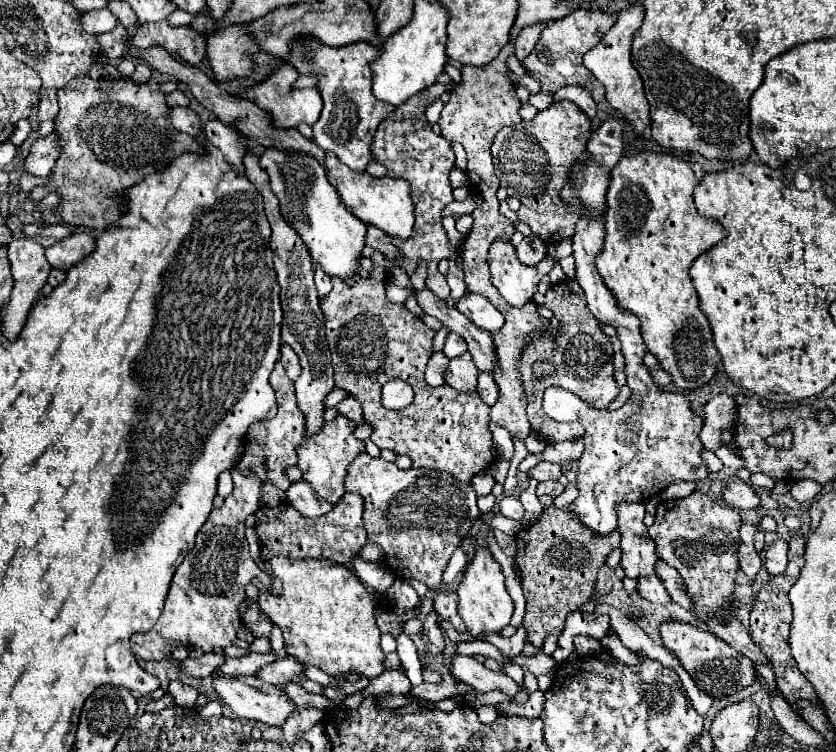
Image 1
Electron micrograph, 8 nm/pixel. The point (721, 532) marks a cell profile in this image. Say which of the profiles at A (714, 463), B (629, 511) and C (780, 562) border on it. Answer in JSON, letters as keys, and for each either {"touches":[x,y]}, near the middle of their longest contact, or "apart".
{"A":"apart","B":{"touches":[654,543]},"C":"apart"}

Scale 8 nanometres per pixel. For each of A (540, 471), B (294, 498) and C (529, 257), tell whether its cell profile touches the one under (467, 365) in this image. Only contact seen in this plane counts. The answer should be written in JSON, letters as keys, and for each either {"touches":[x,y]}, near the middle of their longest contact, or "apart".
{"A":"apart","B":"apart","C":"apart"}

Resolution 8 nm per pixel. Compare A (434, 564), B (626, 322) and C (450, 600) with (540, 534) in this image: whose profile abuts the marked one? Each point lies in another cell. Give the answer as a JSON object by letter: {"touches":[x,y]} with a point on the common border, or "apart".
{"A":"apart","B":{"touches":[586,526]},"C":"apart"}

